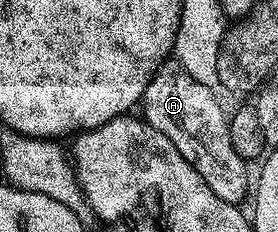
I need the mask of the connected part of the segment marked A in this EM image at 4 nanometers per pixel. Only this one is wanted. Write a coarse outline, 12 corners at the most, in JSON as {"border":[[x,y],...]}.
{"border":[[175,61],[147,85],[143,118],[211,185],[244,204],[250,164],[218,92]]}

